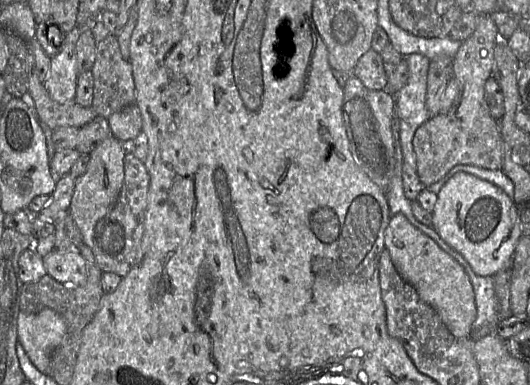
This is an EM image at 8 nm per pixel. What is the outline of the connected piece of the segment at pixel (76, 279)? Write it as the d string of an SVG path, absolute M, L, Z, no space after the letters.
M55 251L43 257L47 274L66 285L82 285L87 279L86 261L80 251Z

